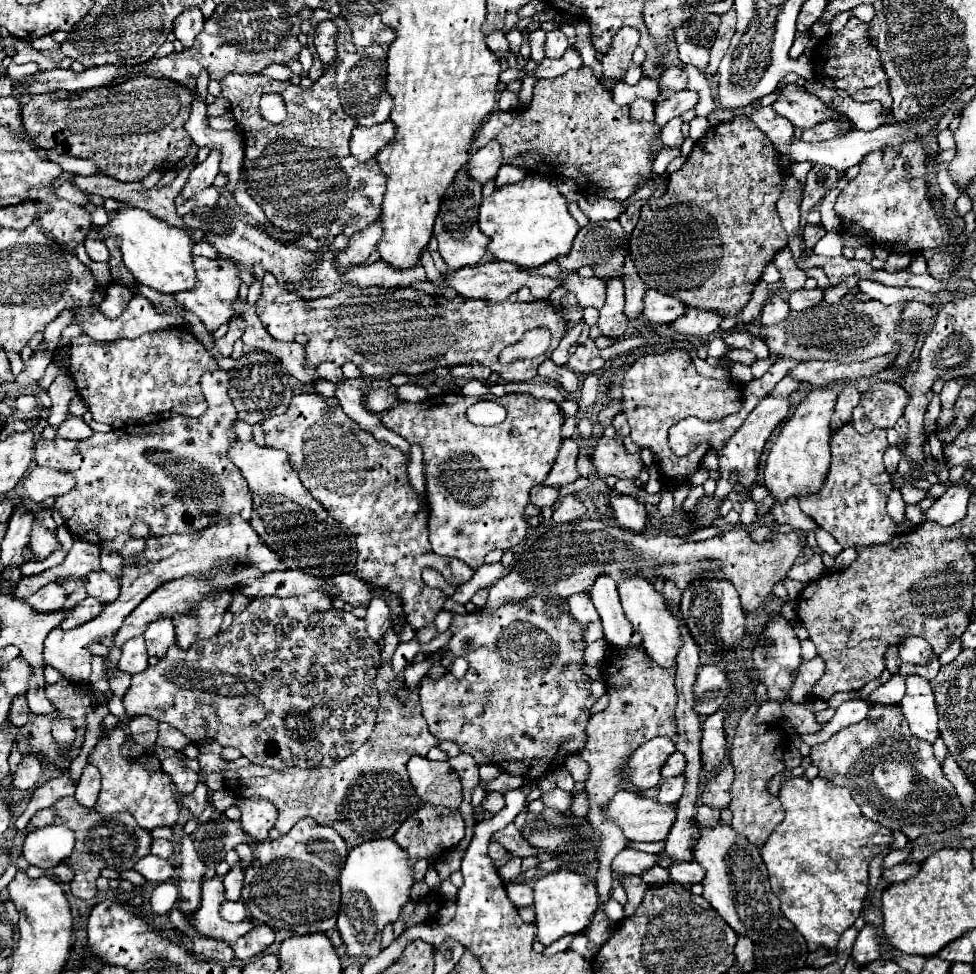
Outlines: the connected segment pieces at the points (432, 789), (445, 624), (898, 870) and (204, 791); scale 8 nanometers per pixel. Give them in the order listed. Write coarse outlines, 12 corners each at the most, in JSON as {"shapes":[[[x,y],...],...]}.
{"shapes":[[[414,755],[408,773],[426,805],[458,807],[460,777],[446,761]],[[442,609],[434,619],[436,634],[448,630],[453,613]],[[900,863],[882,877],[890,883],[906,881],[920,871],[920,863]],[[196,785],[192,795],[182,797],[182,805],[196,817],[208,805],[208,787]]]}

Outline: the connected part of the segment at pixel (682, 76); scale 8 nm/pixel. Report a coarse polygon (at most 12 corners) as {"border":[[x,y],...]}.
{"border":[[670,67],[660,77],[666,97],[686,89],[688,75]]}

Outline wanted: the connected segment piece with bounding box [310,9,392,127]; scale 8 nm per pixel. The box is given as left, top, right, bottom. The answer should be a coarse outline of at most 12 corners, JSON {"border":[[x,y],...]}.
{"border":[[314,9],[340,27],[338,91],[358,125],[388,121],[384,47],[358,47],[346,19]]}

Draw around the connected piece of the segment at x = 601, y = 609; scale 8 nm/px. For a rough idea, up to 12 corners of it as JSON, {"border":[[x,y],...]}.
{"border":[[596,579],[590,595],[614,647],[644,651],[620,607],[614,579]]}

